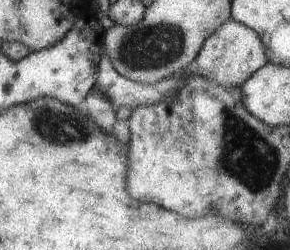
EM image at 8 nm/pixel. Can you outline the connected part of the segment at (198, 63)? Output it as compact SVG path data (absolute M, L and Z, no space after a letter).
M229 19L205 38L189 69L193 75L201 76L211 83L223 87L237 87L266 63L265 48L258 33L238 21Z

